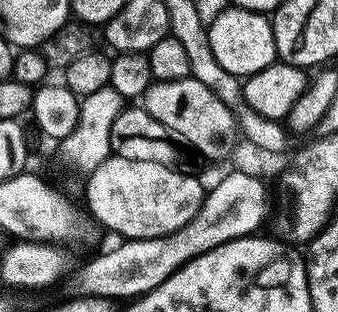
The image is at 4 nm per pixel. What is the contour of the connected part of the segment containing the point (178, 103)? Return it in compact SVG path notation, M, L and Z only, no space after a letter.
M193 78L154 80L142 93L140 104L148 114L152 114L152 118L156 118L156 122L164 122L164 126L168 126L168 130L172 130L175 136L187 145L194 144L195 150L210 160L224 159L234 148L234 135L237 137L240 132L228 106L224 106L224 102L220 102L220 98L216 98L216 94L208 90L208 86Z

